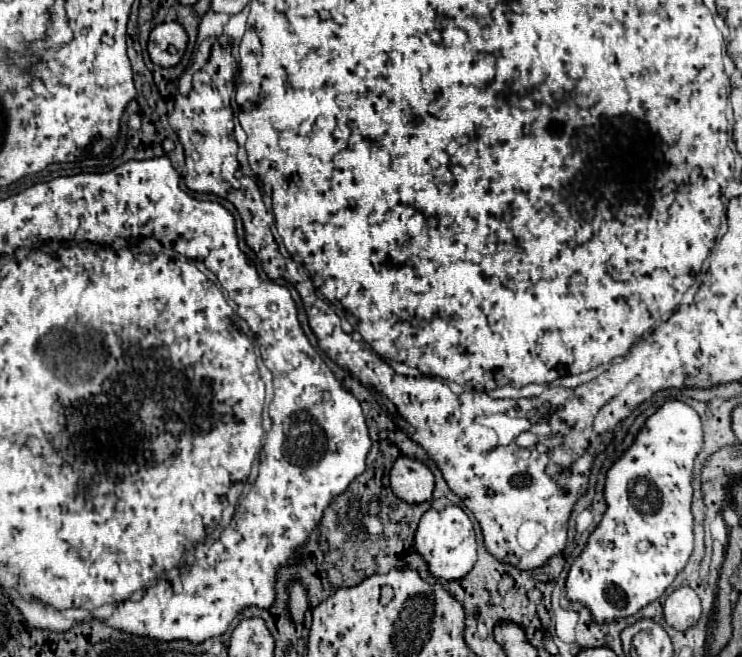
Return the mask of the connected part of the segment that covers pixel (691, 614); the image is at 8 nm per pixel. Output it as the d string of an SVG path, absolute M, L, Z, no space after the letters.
M680 587L672 595L668 595L664 603L664 617L666 623L678 631L686 631L694 627L700 619L702 607L700 599L690 587Z

